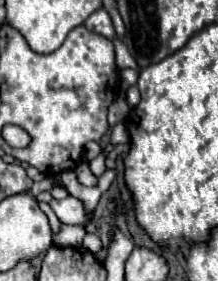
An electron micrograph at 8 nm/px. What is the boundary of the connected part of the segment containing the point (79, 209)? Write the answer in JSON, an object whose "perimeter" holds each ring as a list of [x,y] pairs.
{"perimeter":[[[67,196],[63,200],[51,200],[49,206],[53,208],[53,212],[57,214],[57,218],[63,222],[63,224],[69,224],[69,226],[87,226],[91,222],[91,214],[87,212],[85,204],[75,198],[75,196]]]}

